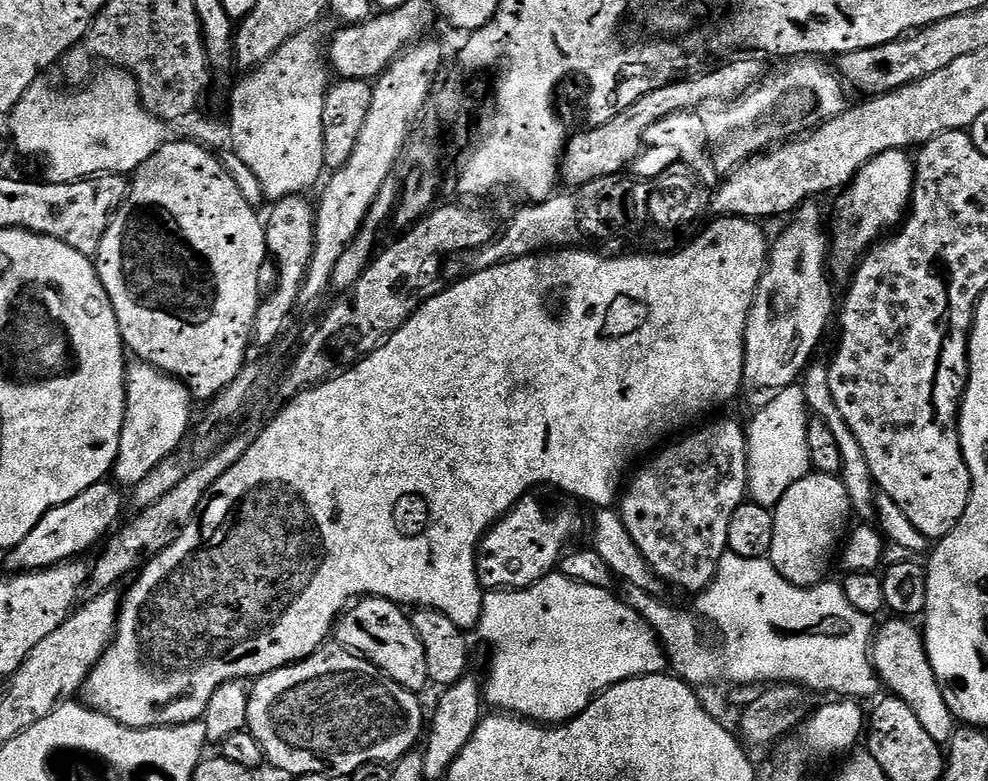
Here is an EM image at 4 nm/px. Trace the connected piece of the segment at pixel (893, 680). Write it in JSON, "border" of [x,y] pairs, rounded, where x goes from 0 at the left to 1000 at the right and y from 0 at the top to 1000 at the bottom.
{"border":[[[901,791],[903,794],[888,805],[884,818],[881,839],[884,854],[892,875],[899,883],[917,899],[933,926],[941,945],[953,955],[964,946],[968,933],[968,921],[961,905],[957,904],[955,890],[945,868],[944,854],[941,853],[939,835],[936,832],[934,813],[913,791]]]}

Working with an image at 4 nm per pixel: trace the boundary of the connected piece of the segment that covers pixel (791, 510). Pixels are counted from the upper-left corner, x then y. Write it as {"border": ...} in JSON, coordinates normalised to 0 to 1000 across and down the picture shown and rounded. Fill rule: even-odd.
{"border":[[[823,603],[816,612],[804,617],[804,622],[796,627],[783,652],[783,699],[779,716],[787,735],[809,753],[820,753],[823,748],[831,746],[837,739],[834,736],[837,735],[838,726],[844,722],[844,713],[860,676],[858,665],[862,666],[863,661],[860,635],[850,609]]]}

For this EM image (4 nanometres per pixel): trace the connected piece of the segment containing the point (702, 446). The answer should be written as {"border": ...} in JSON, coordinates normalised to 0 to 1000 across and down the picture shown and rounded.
{"border":[[[725,538],[722,540],[722,543],[715,544],[714,548],[707,548],[709,547],[705,547],[703,551],[700,551],[705,551],[705,553],[697,552],[695,556],[692,556],[697,556],[697,558],[690,560],[689,563],[685,566],[685,569],[680,569],[677,571],[676,575],[673,576],[673,579],[666,580],[665,584],[662,585],[661,589],[653,597],[653,599],[646,601],[644,604],[644,611],[642,611],[641,615],[639,611],[639,613],[635,616],[634,624],[631,626],[630,634],[627,636],[626,640],[626,654],[628,657],[628,662],[630,663],[630,668],[634,673],[634,679],[638,684],[638,689],[642,691],[642,699],[644,699],[646,704],[650,707],[650,714],[652,716],[652,718],[655,720],[657,725],[660,726],[664,739],[672,744],[673,749],[680,752],[681,748],[682,752],[689,753],[689,755],[692,758],[704,758],[703,761],[712,759],[714,753],[720,750],[722,740],[725,739],[725,731],[727,730],[727,720],[729,718],[729,716],[733,713],[734,707],[737,706],[737,690],[735,689],[735,679],[739,679],[739,662],[743,659],[743,653],[747,653],[747,648],[749,645],[754,644],[755,636],[757,635],[757,560],[755,557],[754,544],[752,542],[748,543],[748,540],[745,538]]]}

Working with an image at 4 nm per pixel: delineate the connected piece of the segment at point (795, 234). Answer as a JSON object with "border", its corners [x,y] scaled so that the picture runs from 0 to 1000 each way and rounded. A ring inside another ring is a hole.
{"border":[[[815,259],[798,284],[794,298],[780,309],[777,337],[753,424],[753,485],[756,496],[776,504],[801,498],[815,480],[838,420],[838,408],[844,405],[840,297],[834,293],[834,277],[826,259]]]}

